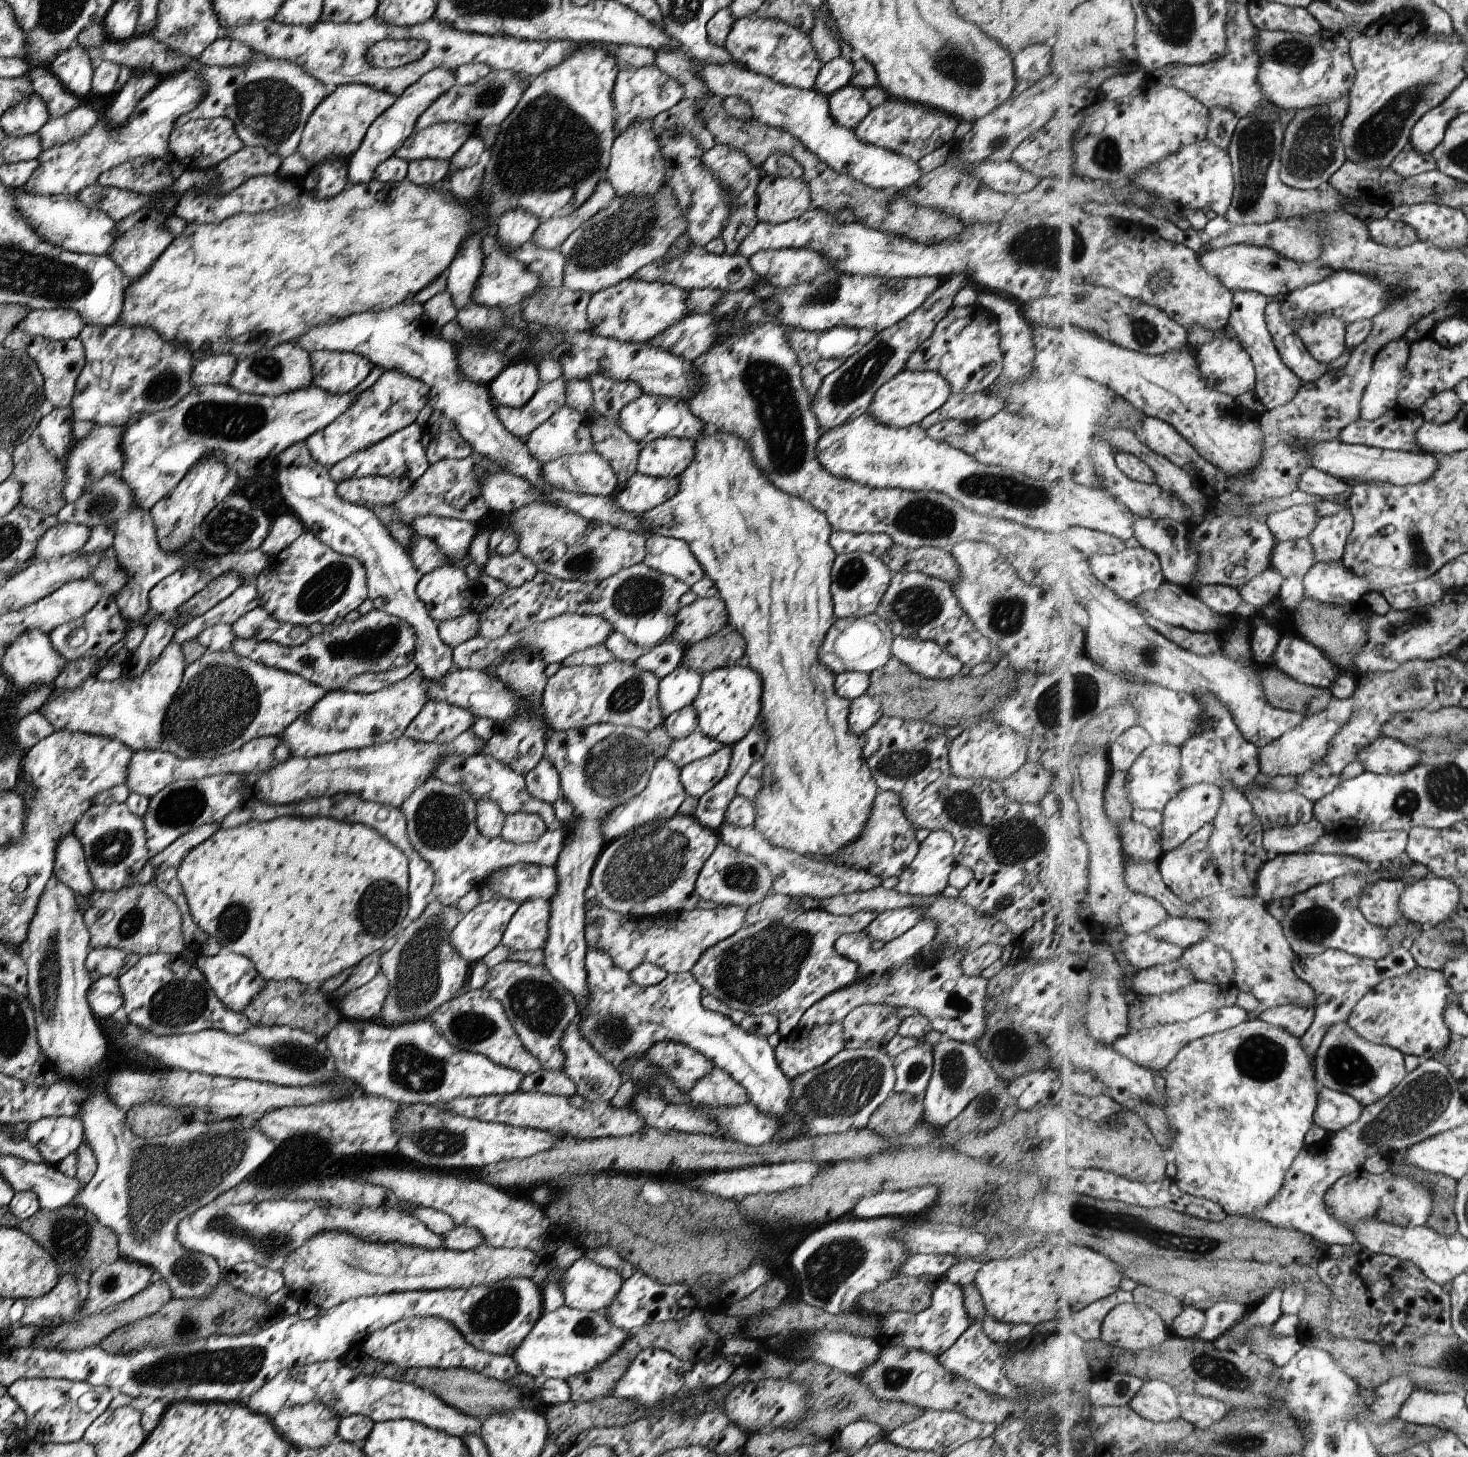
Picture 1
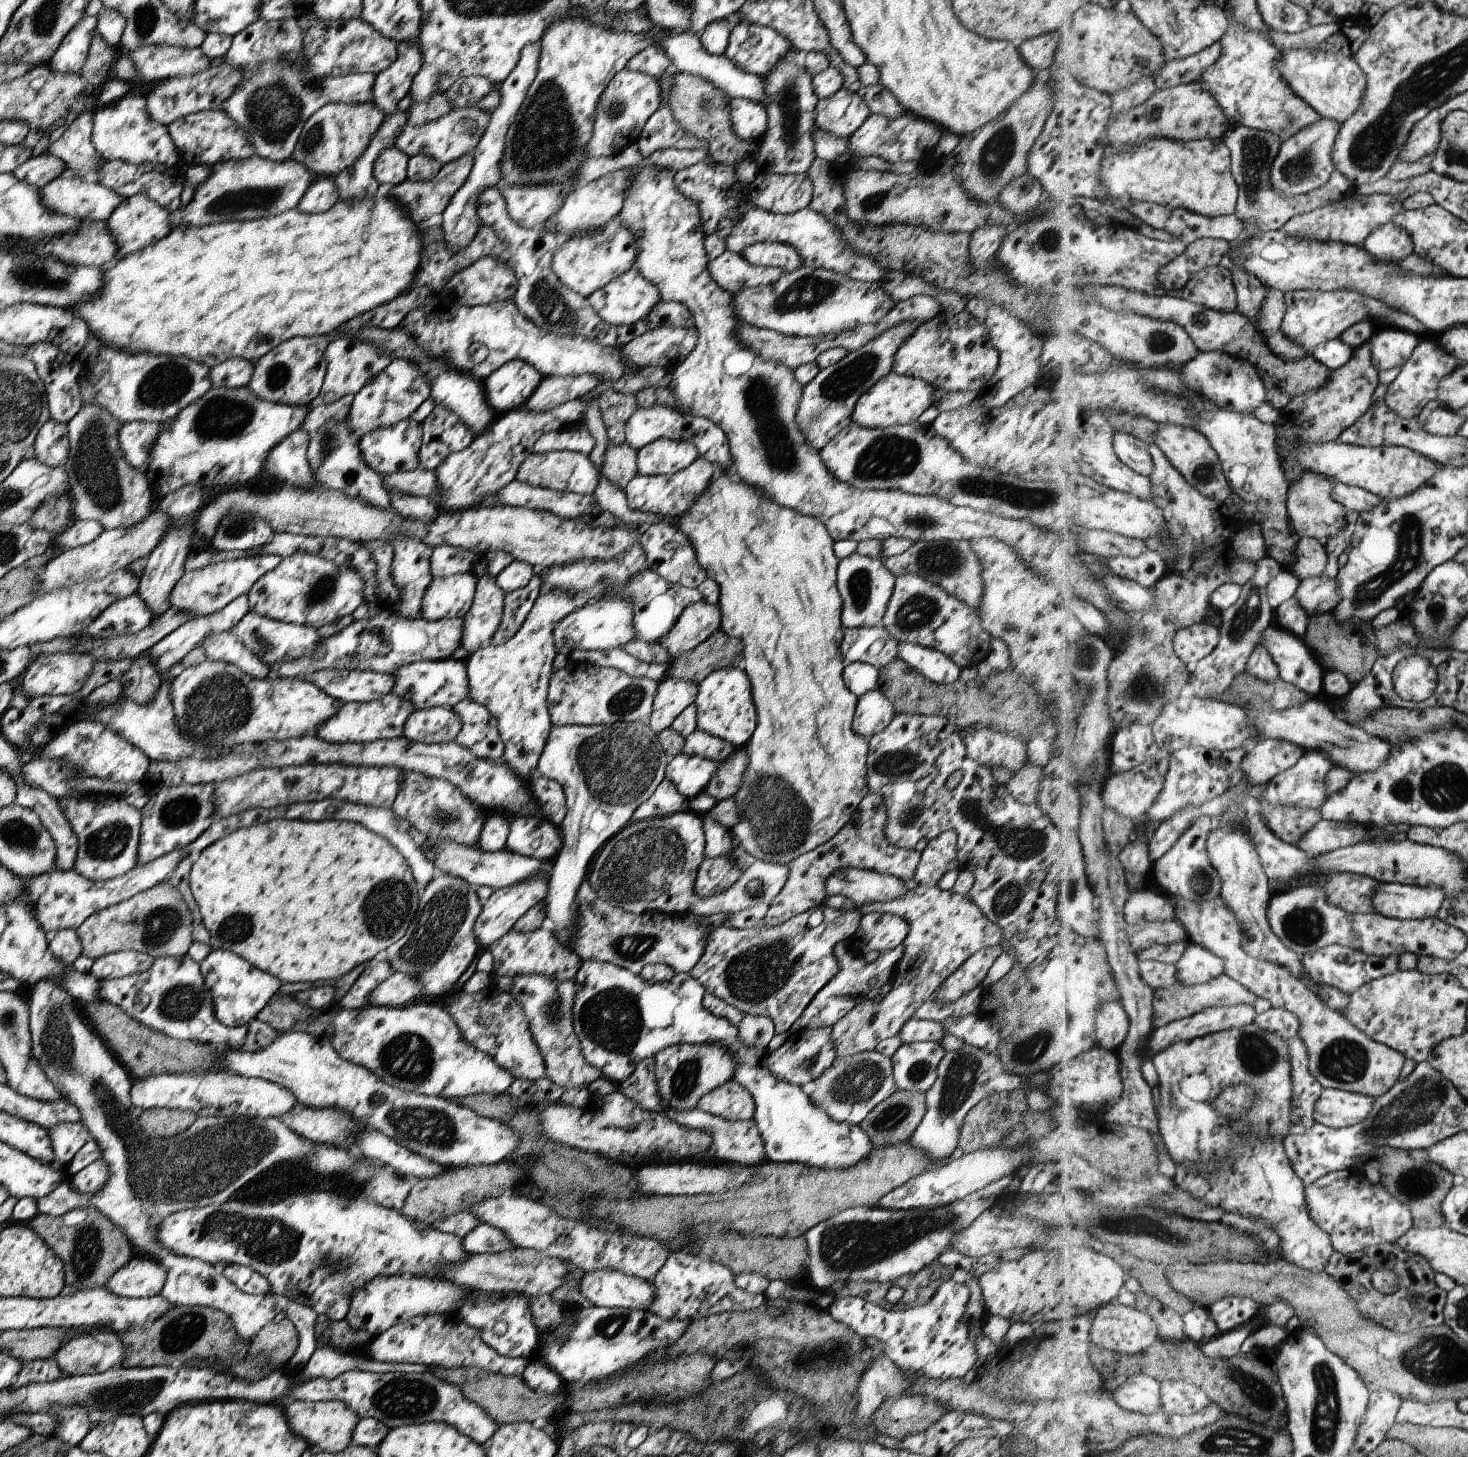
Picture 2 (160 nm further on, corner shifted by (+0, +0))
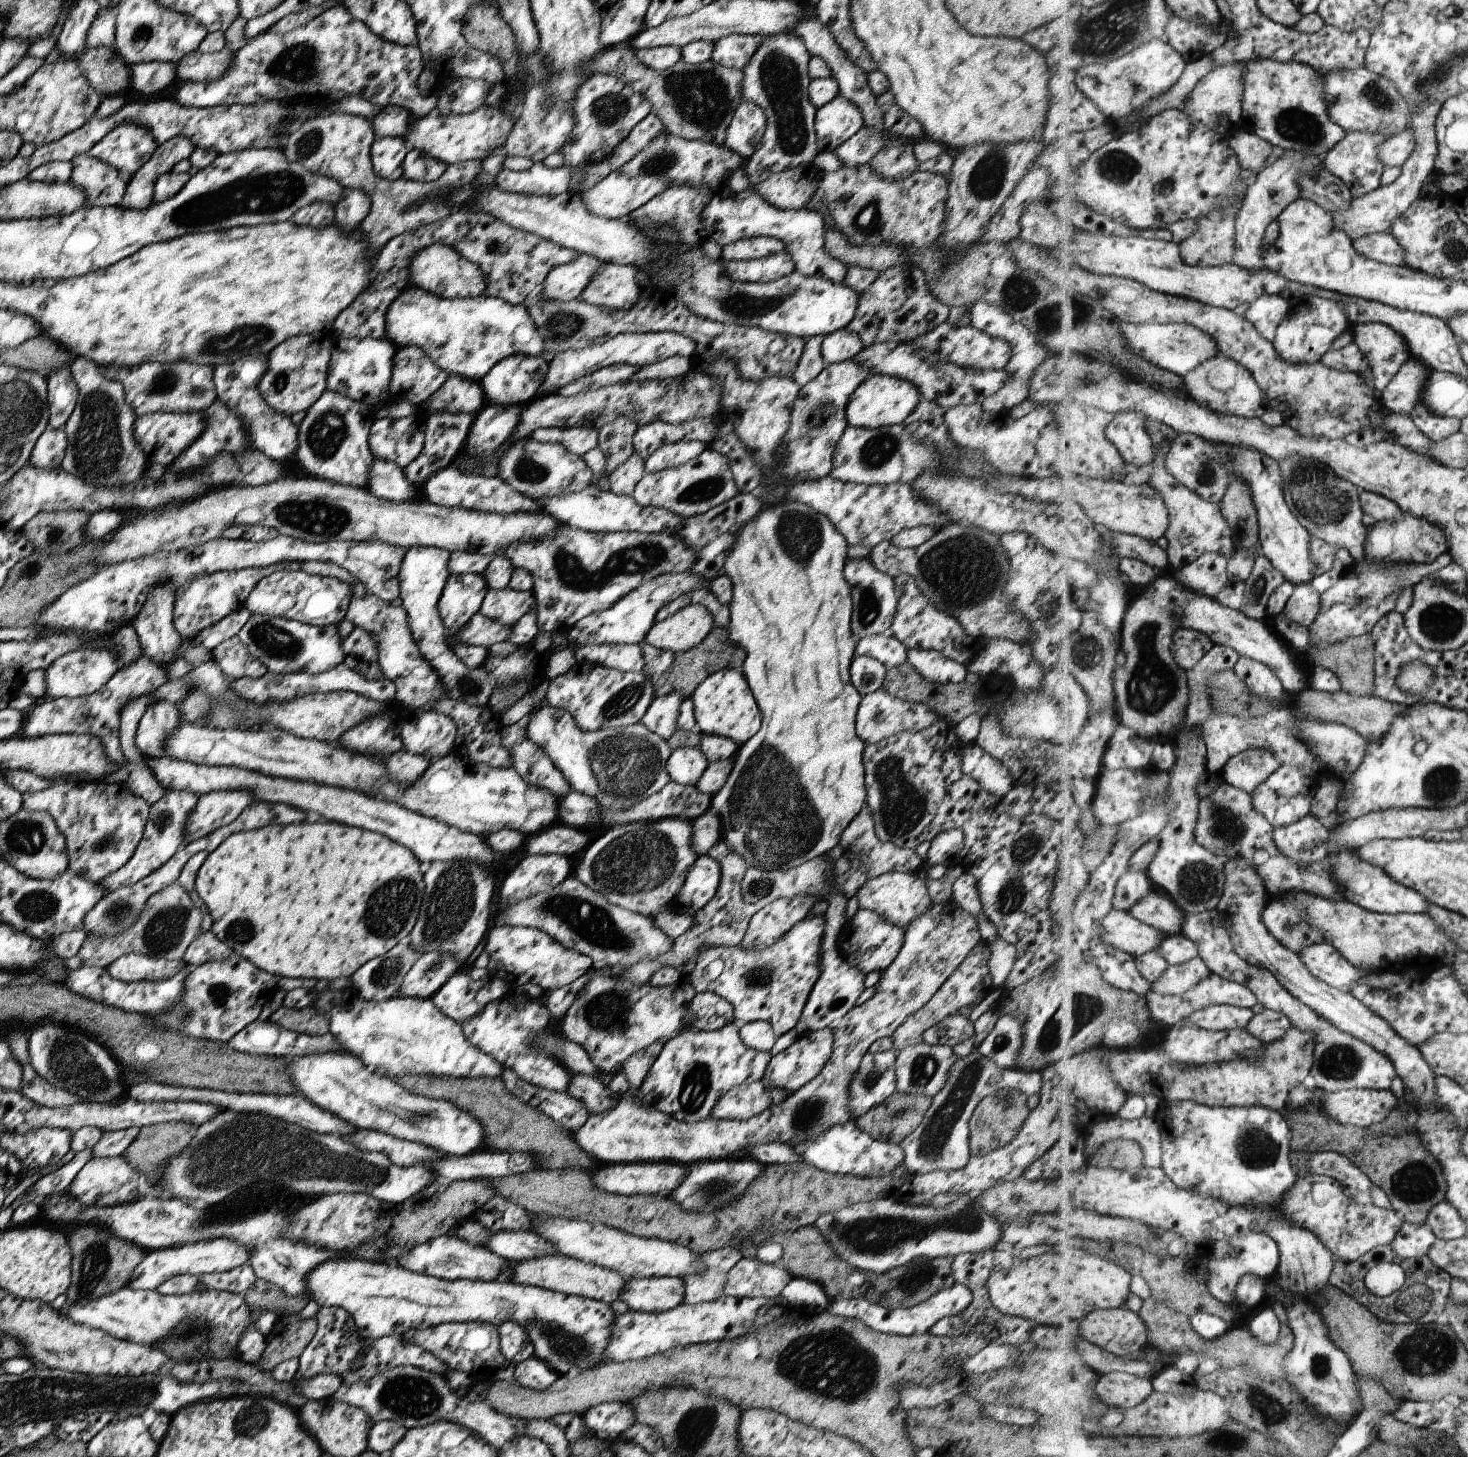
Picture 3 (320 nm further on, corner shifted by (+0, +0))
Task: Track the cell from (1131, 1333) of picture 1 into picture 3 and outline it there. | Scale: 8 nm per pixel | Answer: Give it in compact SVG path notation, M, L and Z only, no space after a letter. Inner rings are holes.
M1126 1306L1095 1310L1079 1324L1081 1335L1091 1351L1100 1348L1116 1356L1135 1358L1147 1346L1149 1330L1143 1318Z

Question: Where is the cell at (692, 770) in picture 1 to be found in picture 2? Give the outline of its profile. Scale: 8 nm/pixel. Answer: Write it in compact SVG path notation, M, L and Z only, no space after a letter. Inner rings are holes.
M679 751L666 766L665 777L685 798L702 792L708 778L713 776L717 764L700 756L687 756Z

